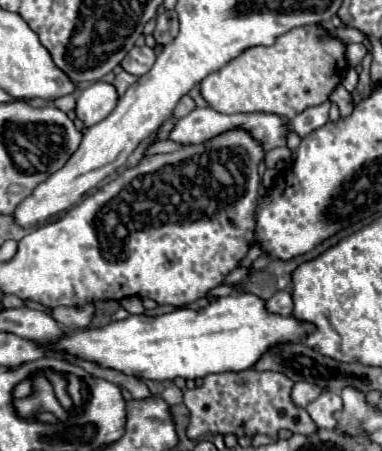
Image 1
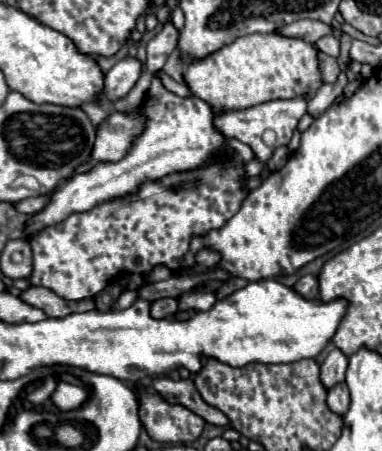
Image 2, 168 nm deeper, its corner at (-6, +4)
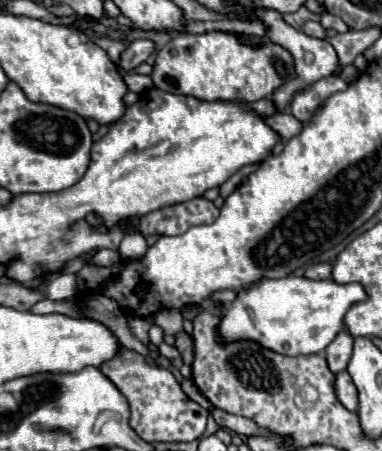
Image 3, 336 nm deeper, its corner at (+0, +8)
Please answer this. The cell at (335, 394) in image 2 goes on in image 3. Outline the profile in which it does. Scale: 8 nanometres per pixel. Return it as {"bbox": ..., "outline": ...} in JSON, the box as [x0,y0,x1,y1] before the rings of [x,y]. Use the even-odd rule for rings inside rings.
{"bbox":[336,372,358,410],"outline":[[[338,372],[336,376],[336,392],[340,402],[348,408],[348,410],[358,410],[358,390],[350,378],[348,372]]]}

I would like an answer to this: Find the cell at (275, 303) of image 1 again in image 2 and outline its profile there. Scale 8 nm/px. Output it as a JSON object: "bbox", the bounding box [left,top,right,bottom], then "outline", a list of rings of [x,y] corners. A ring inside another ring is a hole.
{"bbox":[294,276,318,300],"outline":[[[302,276],[296,284],[294,284],[294,290],[304,296],[306,300],[314,300],[318,296],[318,280],[316,276]]]}

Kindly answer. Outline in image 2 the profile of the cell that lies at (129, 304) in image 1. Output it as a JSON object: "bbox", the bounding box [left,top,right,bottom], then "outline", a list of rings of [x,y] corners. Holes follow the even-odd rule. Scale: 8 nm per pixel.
{"bbox":[150,298,178,316],"outline":[[[160,298],[150,304],[150,314],[152,316],[172,316],[178,310],[178,300],[176,298]]]}

